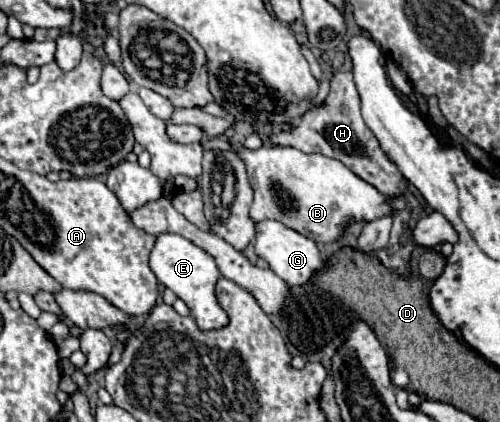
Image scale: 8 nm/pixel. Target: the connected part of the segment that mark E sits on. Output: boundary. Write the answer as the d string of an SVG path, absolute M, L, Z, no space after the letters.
M163 233L157 237L157 243L151 251L149 265L151 265L151 271L155 273L155 277L159 279L159 283L163 283L181 301L185 301L185 305L191 309L191 315L195 317L199 329L211 331L211 329L221 329L223 325L227 325L229 317L227 317L225 309L219 305L217 293L215 293L215 285L217 285L221 273L217 269L215 259L207 251L203 251L201 247L197 247L195 243L191 243L189 239L185 239L181 235Z

